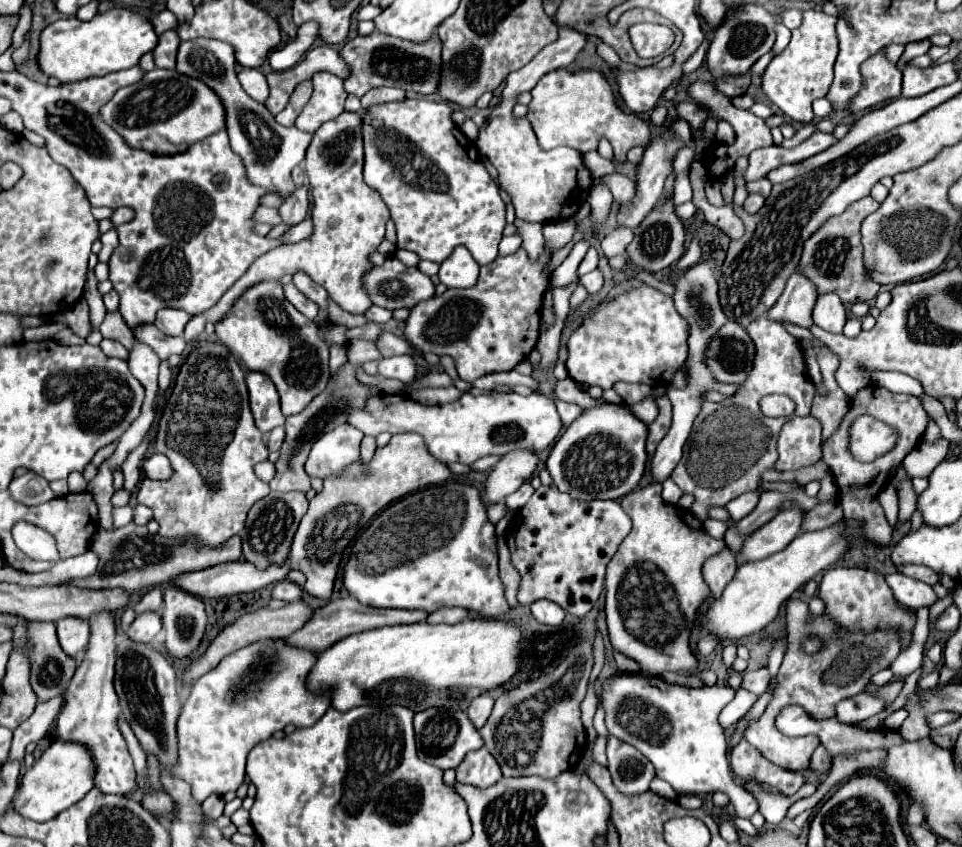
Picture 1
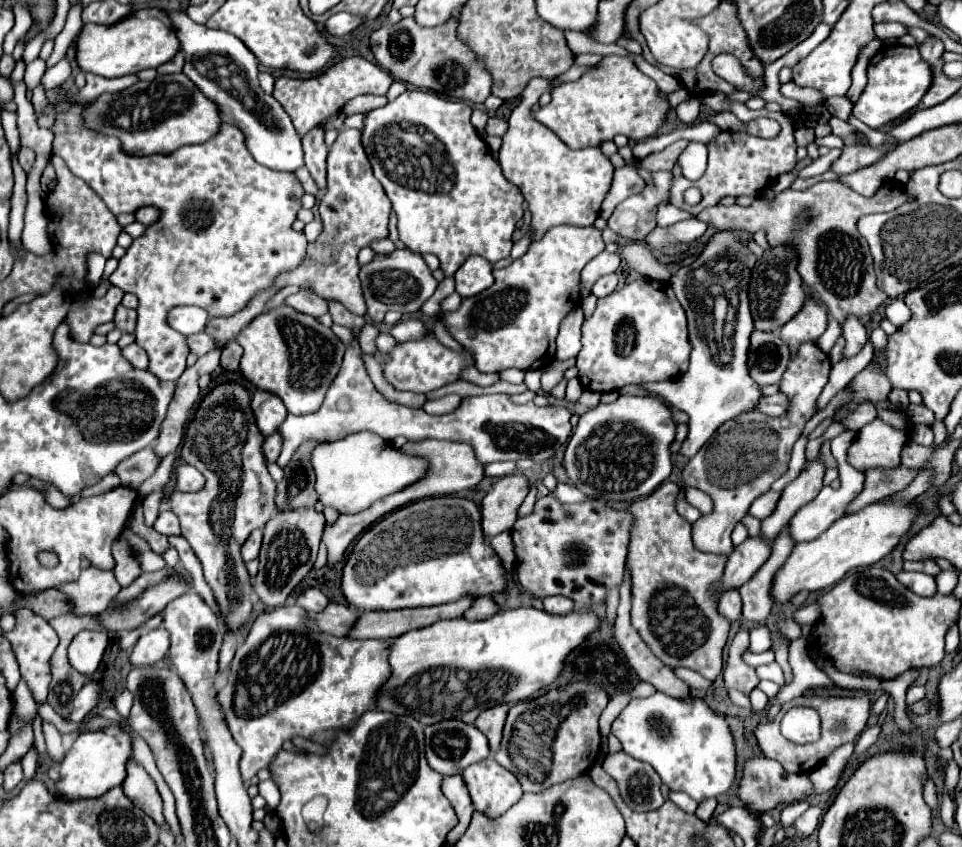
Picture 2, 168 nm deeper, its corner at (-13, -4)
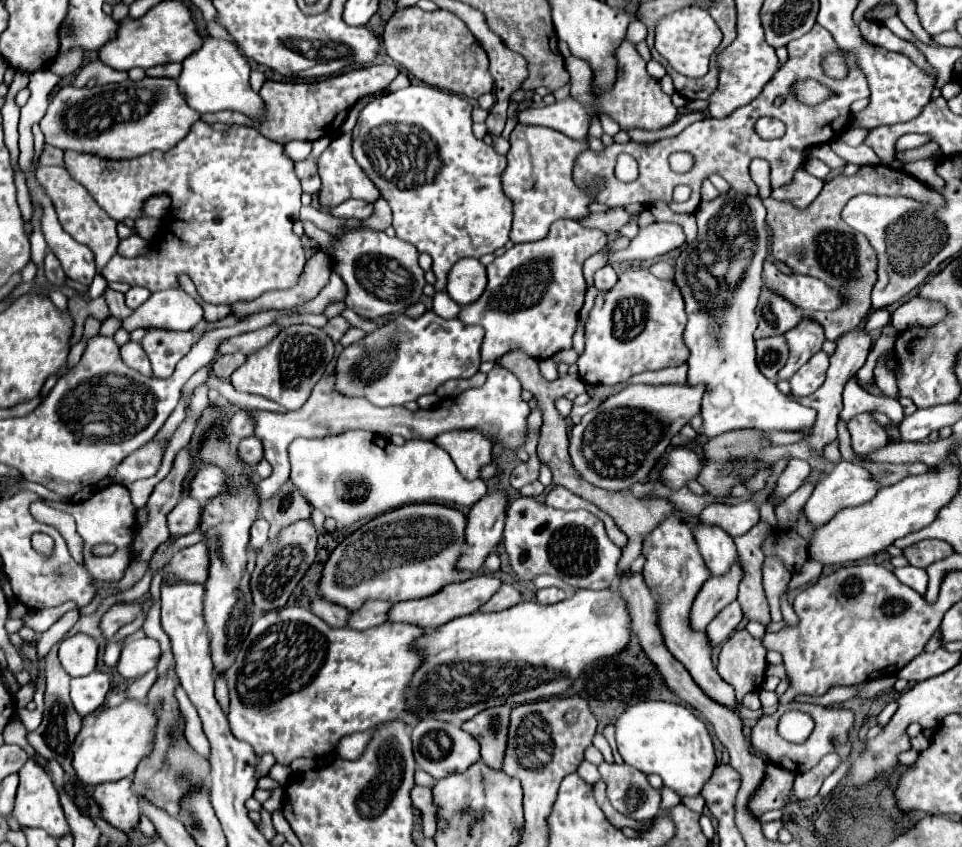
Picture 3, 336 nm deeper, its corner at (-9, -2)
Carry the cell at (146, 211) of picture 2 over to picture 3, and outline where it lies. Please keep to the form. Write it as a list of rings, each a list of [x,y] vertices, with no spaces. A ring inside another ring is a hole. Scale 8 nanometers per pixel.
[[[154,195],[150,197],[144,207],[142,207],[142,215],[144,217],[152,217],[152,219],[162,219],[166,213],[168,213],[168,207],[170,207],[170,199],[164,197],[164,195]]]

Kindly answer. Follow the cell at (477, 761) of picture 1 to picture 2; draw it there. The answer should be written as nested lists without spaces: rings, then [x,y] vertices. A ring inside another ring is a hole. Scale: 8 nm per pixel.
[[[492,757],[464,769],[462,779],[468,787],[474,809],[490,819],[500,817],[524,795],[516,777],[502,765],[496,765]]]

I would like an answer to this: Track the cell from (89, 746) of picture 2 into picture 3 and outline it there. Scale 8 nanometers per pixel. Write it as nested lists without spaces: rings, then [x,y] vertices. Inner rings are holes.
[[[126,699],[118,707],[104,707],[98,711],[92,725],[84,725],[72,745],[72,767],[82,787],[100,785],[130,777],[136,765],[150,753],[156,729],[156,715],[146,701]]]

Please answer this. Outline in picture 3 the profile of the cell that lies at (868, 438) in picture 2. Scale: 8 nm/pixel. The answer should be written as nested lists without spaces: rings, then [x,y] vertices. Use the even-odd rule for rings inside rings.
[[[868,413],[856,415],[848,423],[848,431],[852,435],[852,447],[860,455],[868,455],[868,451],[878,451],[880,447],[886,447],[890,443],[886,429],[874,423]]]

